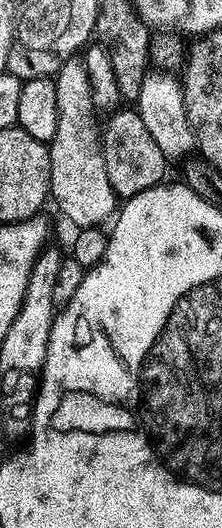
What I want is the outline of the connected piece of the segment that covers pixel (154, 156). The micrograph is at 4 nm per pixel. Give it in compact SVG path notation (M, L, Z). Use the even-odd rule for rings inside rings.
M132 106L124 107L111 113L113 116L108 126L106 124L102 130L106 178L110 178L110 186L121 201L129 200L134 194L142 194L142 190L150 190L155 184L161 183L165 179L164 171L170 168L170 161L164 157L162 150L158 150L139 111Z

